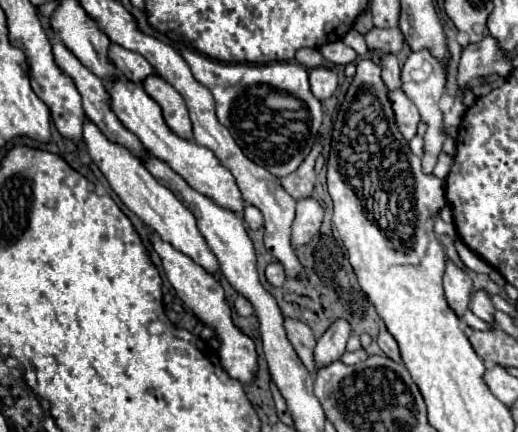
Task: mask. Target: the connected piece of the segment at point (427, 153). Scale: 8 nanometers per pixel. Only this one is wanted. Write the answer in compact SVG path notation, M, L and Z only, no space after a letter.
M420 50L420 52L412 52L406 60L406 64L402 66L402 92L418 106L420 118L422 122L428 126L426 134L424 134L424 154L422 154L422 172L424 174L432 174L438 156L442 152L442 144L446 140L444 134L444 122L442 122L442 110L438 108L438 100L444 92L446 86L446 62L436 62L436 58L432 58L432 54L428 54L428 50Z

